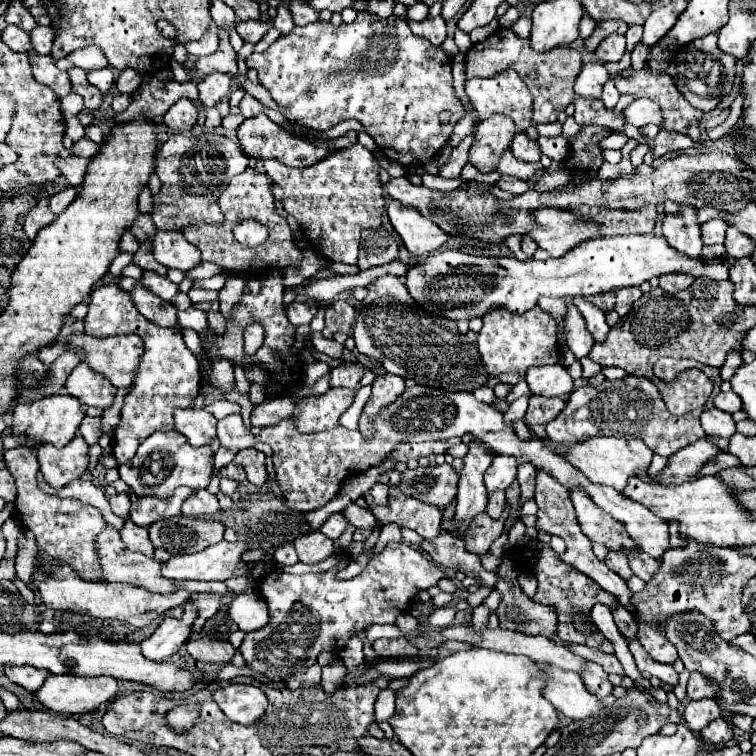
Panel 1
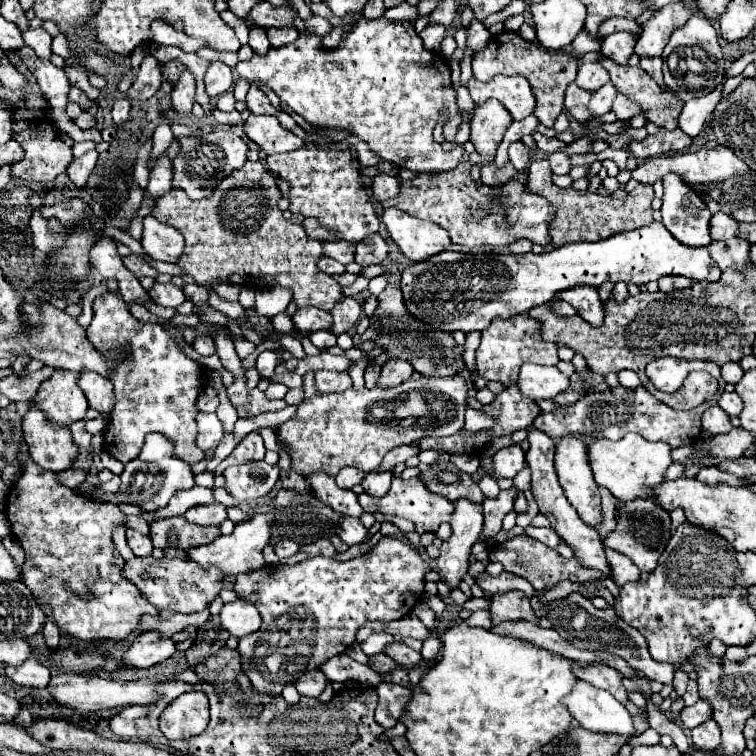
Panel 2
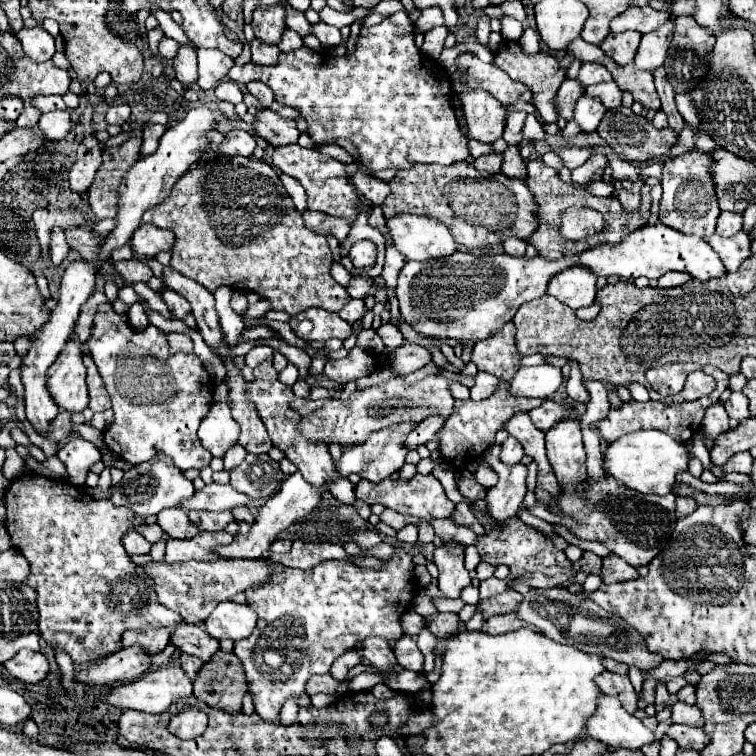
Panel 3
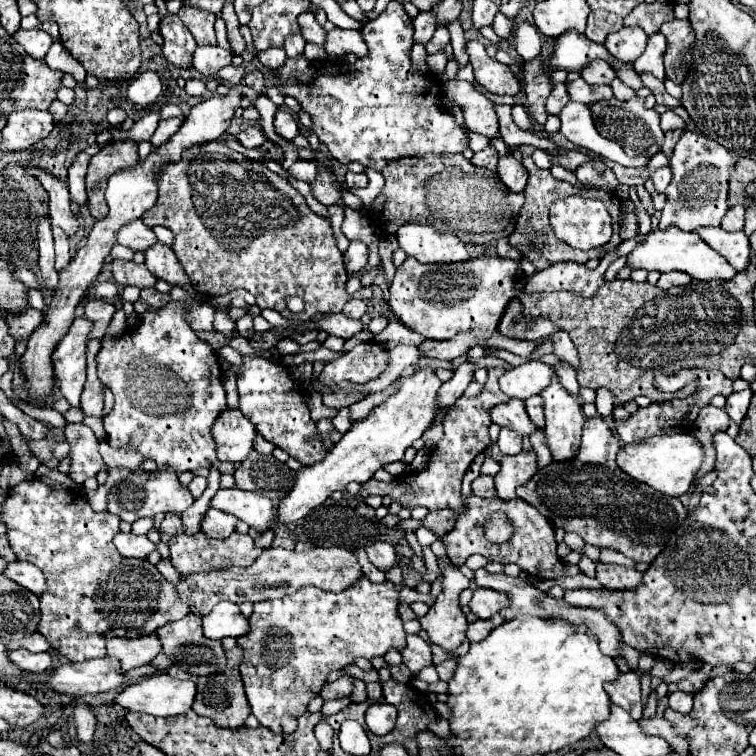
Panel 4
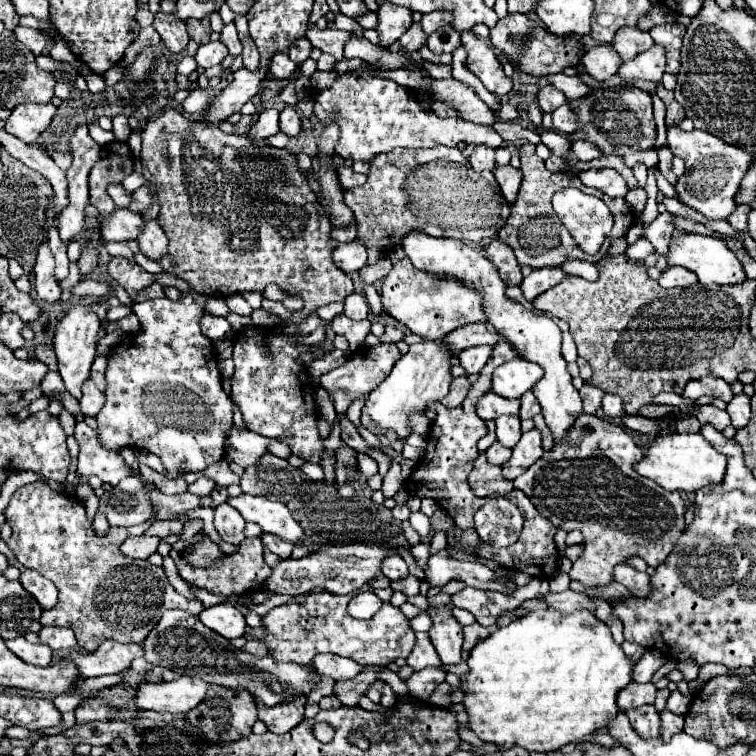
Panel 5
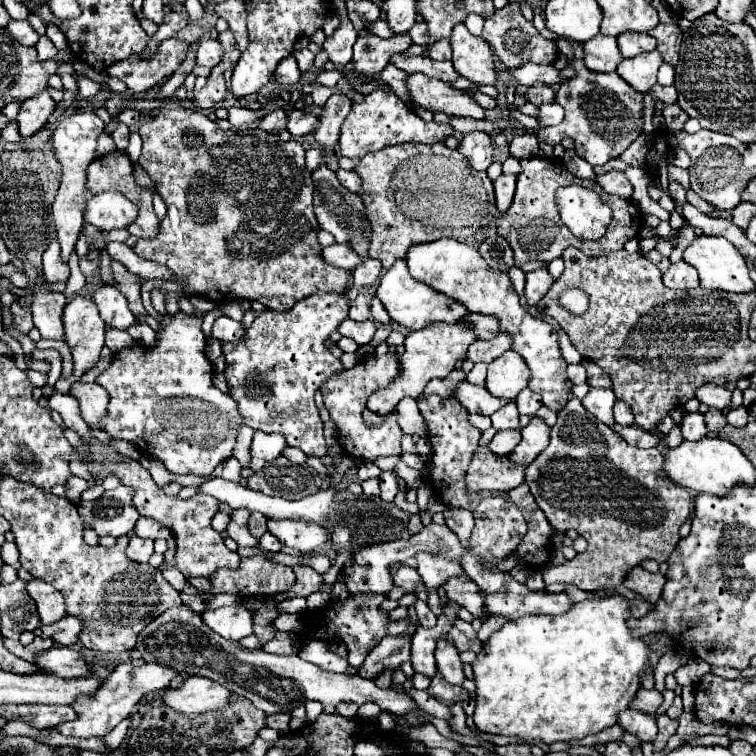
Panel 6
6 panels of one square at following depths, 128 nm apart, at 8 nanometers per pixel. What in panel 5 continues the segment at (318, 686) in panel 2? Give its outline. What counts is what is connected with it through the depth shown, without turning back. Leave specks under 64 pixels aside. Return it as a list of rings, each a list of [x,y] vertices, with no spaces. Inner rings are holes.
[[[364,666],[362,672],[352,680],[340,680],[334,688],[334,694],[342,702],[342,706],[346,708],[358,706],[360,696],[366,694],[366,690],[376,682],[380,668],[386,668],[386,666]]]

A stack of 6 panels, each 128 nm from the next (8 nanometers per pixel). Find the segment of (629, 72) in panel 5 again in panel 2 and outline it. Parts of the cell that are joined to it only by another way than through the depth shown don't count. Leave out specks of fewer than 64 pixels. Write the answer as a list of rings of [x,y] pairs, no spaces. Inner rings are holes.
[[[680,2],[678,4],[668,4],[656,12],[648,22],[644,22],[644,32],[640,34],[636,42],[636,54],[654,58],[662,56],[672,32],[686,24],[686,20],[692,16],[688,8],[684,8]]]

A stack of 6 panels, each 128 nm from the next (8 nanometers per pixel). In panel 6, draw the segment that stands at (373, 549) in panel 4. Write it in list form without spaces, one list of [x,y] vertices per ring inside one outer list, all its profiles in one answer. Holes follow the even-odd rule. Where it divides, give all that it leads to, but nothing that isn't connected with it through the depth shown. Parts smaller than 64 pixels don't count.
[[[400,566],[398,572],[396,572],[396,576],[394,576],[394,586],[402,588],[404,592],[414,594],[420,586],[424,586],[424,582],[422,582],[422,578],[418,576],[418,572],[414,568]]]

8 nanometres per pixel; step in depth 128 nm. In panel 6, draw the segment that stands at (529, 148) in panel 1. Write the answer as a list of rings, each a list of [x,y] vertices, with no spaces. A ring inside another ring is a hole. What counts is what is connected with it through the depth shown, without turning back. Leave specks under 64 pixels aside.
[[[502,174],[498,180],[494,180],[494,192],[496,192],[496,208],[500,214],[504,214],[512,200],[516,190],[516,176],[514,174]]]

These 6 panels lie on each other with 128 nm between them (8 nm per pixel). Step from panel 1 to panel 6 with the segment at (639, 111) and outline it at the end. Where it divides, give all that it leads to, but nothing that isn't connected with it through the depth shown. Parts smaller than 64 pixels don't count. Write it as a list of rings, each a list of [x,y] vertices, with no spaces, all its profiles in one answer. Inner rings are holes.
[[[522,64],[520,68],[508,68],[510,78],[516,84],[522,86],[532,86],[536,82],[546,82],[546,84],[554,84],[554,82],[562,82],[560,72],[550,64],[550,66],[536,66],[536,64]]]

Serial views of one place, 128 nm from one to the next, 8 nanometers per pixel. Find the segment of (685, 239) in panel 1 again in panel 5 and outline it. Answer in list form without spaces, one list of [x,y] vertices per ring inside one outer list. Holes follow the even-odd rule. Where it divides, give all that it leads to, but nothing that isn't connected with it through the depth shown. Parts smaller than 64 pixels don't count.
[[[668,128],[668,148],[672,150],[672,154],[680,156],[686,162],[686,172],[676,182],[680,202],[688,204],[690,208],[702,212],[708,218],[730,216],[730,212],[734,212],[736,208],[734,196],[754,160],[754,154],[742,150],[740,146],[730,146],[708,132],[684,132],[680,128]],[[664,212],[652,224],[642,226],[642,236],[652,242],[652,246],[656,248],[658,254],[666,254],[670,234],[672,234],[672,216],[670,216],[670,212]]]

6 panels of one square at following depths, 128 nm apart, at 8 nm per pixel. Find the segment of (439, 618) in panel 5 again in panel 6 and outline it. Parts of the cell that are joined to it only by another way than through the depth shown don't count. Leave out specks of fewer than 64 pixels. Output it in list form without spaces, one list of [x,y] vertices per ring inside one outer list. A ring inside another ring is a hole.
[[[446,636],[440,638],[438,646],[436,646],[436,664],[438,664],[438,672],[442,674],[442,678],[450,684],[456,684],[456,686],[462,686],[462,682],[466,680],[464,678],[464,672],[462,672],[462,662],[460,662],[460,656],[458,656],[458,650],[446,642]]]

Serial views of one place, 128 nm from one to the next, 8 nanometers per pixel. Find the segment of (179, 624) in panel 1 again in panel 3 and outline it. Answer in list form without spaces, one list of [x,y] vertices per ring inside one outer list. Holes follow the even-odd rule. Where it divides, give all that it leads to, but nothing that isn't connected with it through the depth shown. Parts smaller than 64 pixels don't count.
[[[138,646],[124,648],[112,656],[106,656],[102,662],[90,664],[76,674],[76,680],[88,688],[106,686],[106,684],[124,684],[140,678],[150,670],[150,656],[144,654]]]

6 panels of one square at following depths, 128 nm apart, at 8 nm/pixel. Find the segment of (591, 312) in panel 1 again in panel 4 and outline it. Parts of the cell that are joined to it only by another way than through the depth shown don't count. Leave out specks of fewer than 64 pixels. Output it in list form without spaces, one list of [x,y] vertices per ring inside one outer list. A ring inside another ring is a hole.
[[[618,248],[608,252],[596,270],[588,270],[584,264],[576,262],[560,262],[546,270],[534,272],[526,284],[524,294],[534,292],[556,292],[556,290],[572,290],[582,292],[582,296],[594,296],[596,290],[604,284],[604,272],[618,258]]]

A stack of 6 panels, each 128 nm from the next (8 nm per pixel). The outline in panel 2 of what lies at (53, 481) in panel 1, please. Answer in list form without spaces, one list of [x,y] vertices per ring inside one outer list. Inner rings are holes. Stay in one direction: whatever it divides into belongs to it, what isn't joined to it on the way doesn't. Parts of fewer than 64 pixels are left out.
[[[34,402],[28,404],[28,412],[22,418],[22,432],[30,448],[30,458],[38,466],[52,472],[60,472],[72,466],[76,444],[72,442],[70,430],[46,420],[44,412],[40,412]]]

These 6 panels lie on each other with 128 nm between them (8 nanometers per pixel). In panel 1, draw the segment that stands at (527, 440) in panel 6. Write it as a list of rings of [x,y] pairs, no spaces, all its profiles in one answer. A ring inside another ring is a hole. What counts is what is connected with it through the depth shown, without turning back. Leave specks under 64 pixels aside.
[[[506,506],[502,516],[498,520],[490,518],[486,512],[482,512],[480,516],[476,516],[476,520],[472,522],[472,528],[466,536],[466,550],[476,554],[476,556],[484,556],[490,548],[490,544],[502,534],[502,528],[504,528],[504,522],[506,518],[510,516],[510,508]]]

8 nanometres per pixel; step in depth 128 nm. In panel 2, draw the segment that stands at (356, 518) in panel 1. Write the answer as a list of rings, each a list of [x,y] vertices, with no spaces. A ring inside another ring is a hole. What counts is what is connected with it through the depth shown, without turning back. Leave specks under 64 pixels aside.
[[[314,472],[308,474],[306,480],[324,504],[332,506],[336,512],[342,512],[346,516],[360,516],[362,510],[358,504],[358,496],[352,490],[340,488],[334,476],[328,476],[326,472]]]

